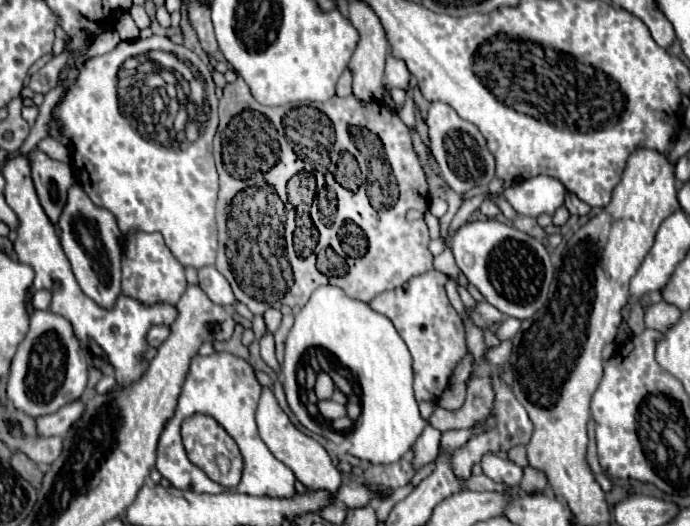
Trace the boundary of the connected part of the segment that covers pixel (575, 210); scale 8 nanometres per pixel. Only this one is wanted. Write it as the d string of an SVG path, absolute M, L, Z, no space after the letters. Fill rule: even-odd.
M568 194L568 196L566 196L564 206L570 210L570 214L578 214L578 216L584 216L584 214L590 212L590 206L586 206L584 202L580 202L574 194Z

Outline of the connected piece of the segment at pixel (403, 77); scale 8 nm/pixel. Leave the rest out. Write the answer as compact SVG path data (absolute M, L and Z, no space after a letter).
M388 56L386 58L386 80L384 80L384 84L388 88L402 88L402 90L406 90L408 80L410 80L410 72L404 66L404 62Z

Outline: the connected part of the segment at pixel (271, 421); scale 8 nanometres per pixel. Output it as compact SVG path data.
M268 386L262 388L262 396L258 402L258 410L256 410L256 424L258 424L264 444L270 448L270 452L278 460L282 460L294 472L296 480L300 480L306 488L326 488L326 492L330 492L330 496L334 496L334 492L338 492L340 482L342 482L340 470L336 468L336 464L332 462L328 452L314 438L306 436L290 422L290 418L278 406L278 402Z

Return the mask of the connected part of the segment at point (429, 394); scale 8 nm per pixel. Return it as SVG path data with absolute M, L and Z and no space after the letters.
M430 270L426 274L410 278L396 290L378 294L374 300L368 302L370 308L374 308L374 312L384 314L394 324L394 328L406 342L414 358L414 394L418 402L438 400L446 390L450 376L458 366L458 360L462 360L462 356L466 354L464 326L460 316L448 302L444 290L446 280L446 274Z

